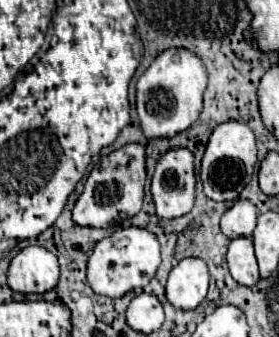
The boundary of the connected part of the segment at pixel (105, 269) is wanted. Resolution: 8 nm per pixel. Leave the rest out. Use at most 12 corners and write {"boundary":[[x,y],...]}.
{"boundary":[[124,227],[96,243],[88,283],[122,297],[160,265],[154,231]]}

